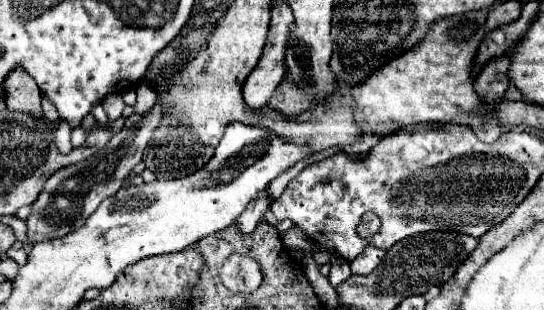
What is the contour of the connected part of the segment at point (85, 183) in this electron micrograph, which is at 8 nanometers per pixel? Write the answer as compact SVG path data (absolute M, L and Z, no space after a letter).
M167 89L159 93L159 99L151 109L151 113L145 113L145 115L133 113L131 117L127 117L123 129L113 135L113 139L107 143L107 147L99 157L89 157L75 165L63 167L49 177L41 195L33 203L31 215L27 217L27 235L31 237L31 241L47 241L47 239L65 237L67 233L73 233L85 223L85 219L99 207L103 199L113 197L123 187L123 179L141 161L145 147L149 145L155 129L161 123L161 117L163 117L161 97L167 93L169 93Z

